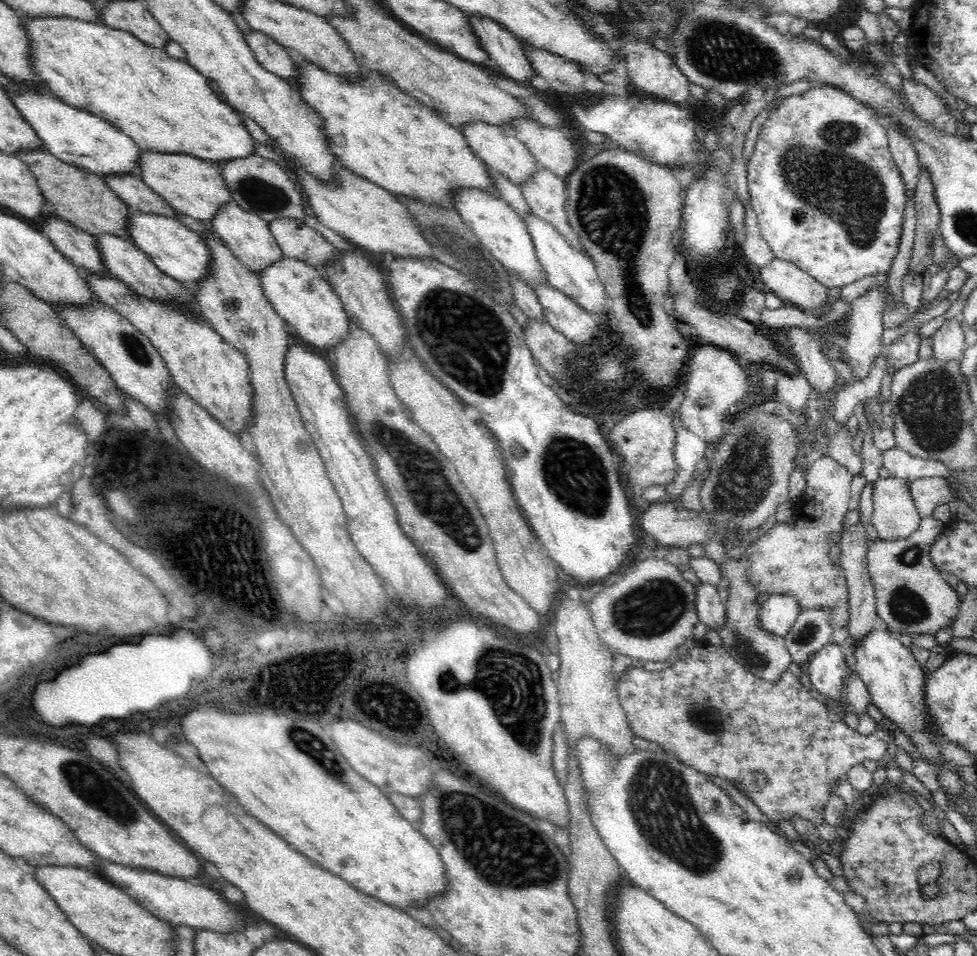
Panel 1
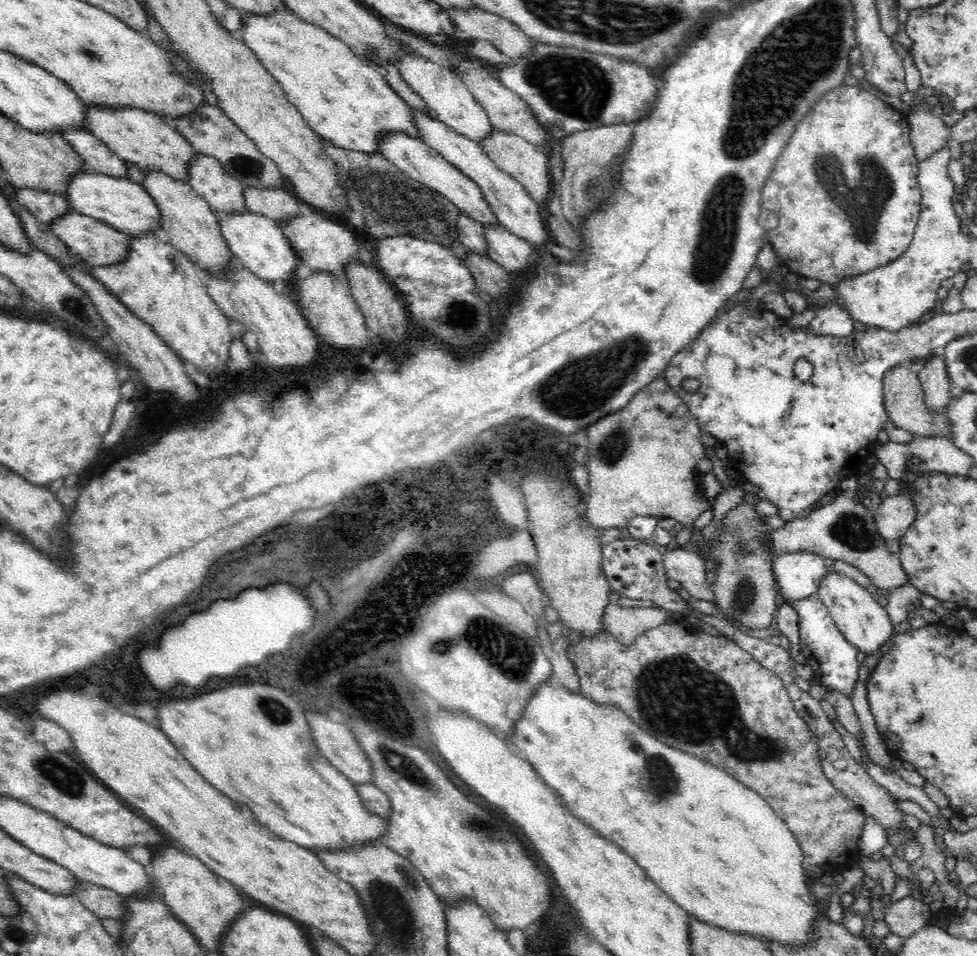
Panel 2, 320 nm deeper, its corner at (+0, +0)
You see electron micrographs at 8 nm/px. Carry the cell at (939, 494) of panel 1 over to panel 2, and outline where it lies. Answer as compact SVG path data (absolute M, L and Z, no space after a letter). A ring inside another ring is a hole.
M902 494L893 497L887 495L873 512L880 537L886 543L901 540L916 518L913 500Z

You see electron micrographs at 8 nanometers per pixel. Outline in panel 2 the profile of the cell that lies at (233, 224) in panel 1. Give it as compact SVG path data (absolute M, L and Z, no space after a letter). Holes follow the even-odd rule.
M197 153L188 162L190 186L217 214L248 211L244 187L235 176L224 170L222 163L204 153Z

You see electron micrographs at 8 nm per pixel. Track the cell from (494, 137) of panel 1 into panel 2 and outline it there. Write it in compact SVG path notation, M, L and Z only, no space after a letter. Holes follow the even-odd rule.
M414 52L404 54L398 60L397 67L400 76L408 83L408 86L415 90L418 96L421 96L429 110L436 113L437 118L444 124L477 143L491 133L494 126L491 124L483 106L478 104L476 97L453 70L431 62L429 58L423 58L417 53L414 54Z

